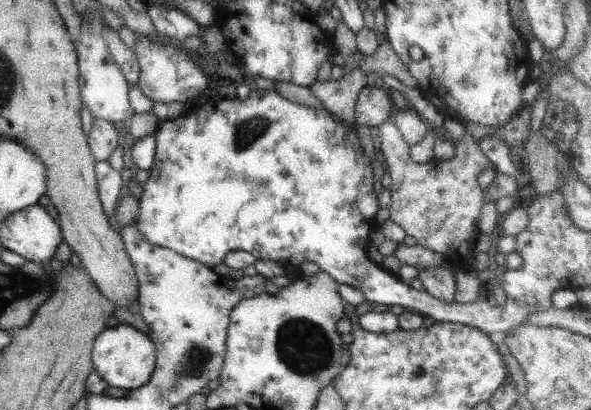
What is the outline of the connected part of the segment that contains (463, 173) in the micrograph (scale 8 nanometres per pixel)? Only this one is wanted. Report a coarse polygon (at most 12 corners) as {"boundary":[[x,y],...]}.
{"boundary":[[391,117],[377,127],[388,221],[471,268],[490,161],[466,130],[447,161],[411,161]]}

